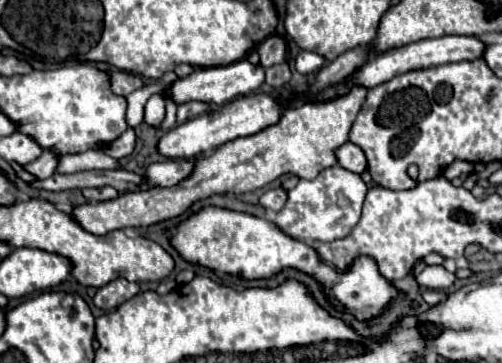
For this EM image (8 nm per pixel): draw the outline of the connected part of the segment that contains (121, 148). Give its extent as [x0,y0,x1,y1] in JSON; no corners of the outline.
[106,129,136,159]

